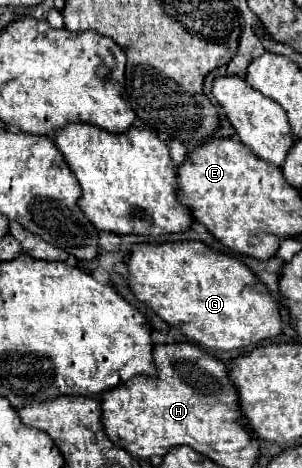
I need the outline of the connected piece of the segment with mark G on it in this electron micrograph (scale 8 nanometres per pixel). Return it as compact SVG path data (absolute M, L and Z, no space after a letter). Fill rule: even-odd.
M202 242L140 244L128 262L128 282L140 302L146 302L166 324L210 350L252 346L282 332L280 302L268 286L240 260L214 252Z

